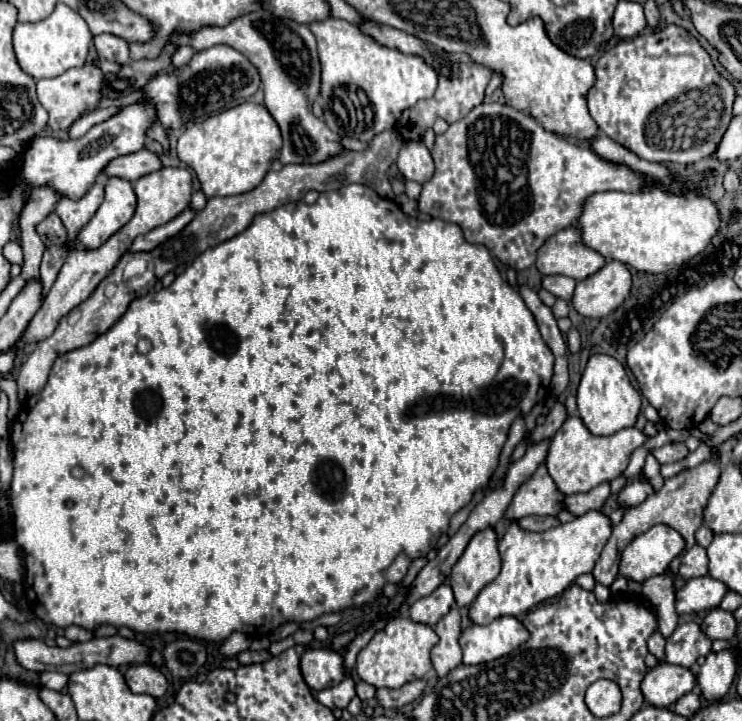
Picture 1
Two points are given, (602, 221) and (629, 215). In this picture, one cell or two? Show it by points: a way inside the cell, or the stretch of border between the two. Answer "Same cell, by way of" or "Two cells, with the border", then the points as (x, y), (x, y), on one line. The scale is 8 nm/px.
Same cell, by way of (615, 222)

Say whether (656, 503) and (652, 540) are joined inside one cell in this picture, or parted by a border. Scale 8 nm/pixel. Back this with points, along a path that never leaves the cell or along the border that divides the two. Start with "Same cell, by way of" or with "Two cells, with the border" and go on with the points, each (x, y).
Two cells, with the border (610, 588), (610, 585), (618, 578), (621, 554), (623, 554), (624, 549), (638, 535), (654, 527)

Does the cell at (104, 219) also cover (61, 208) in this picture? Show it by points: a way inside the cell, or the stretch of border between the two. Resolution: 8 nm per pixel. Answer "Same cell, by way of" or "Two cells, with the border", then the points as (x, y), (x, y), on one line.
Two cells, with the border (68, 243), (76, 240), (82, 227), (85, 227), (92, 220), (96, 211), (100, 208), (105, 197), (103, 181)

